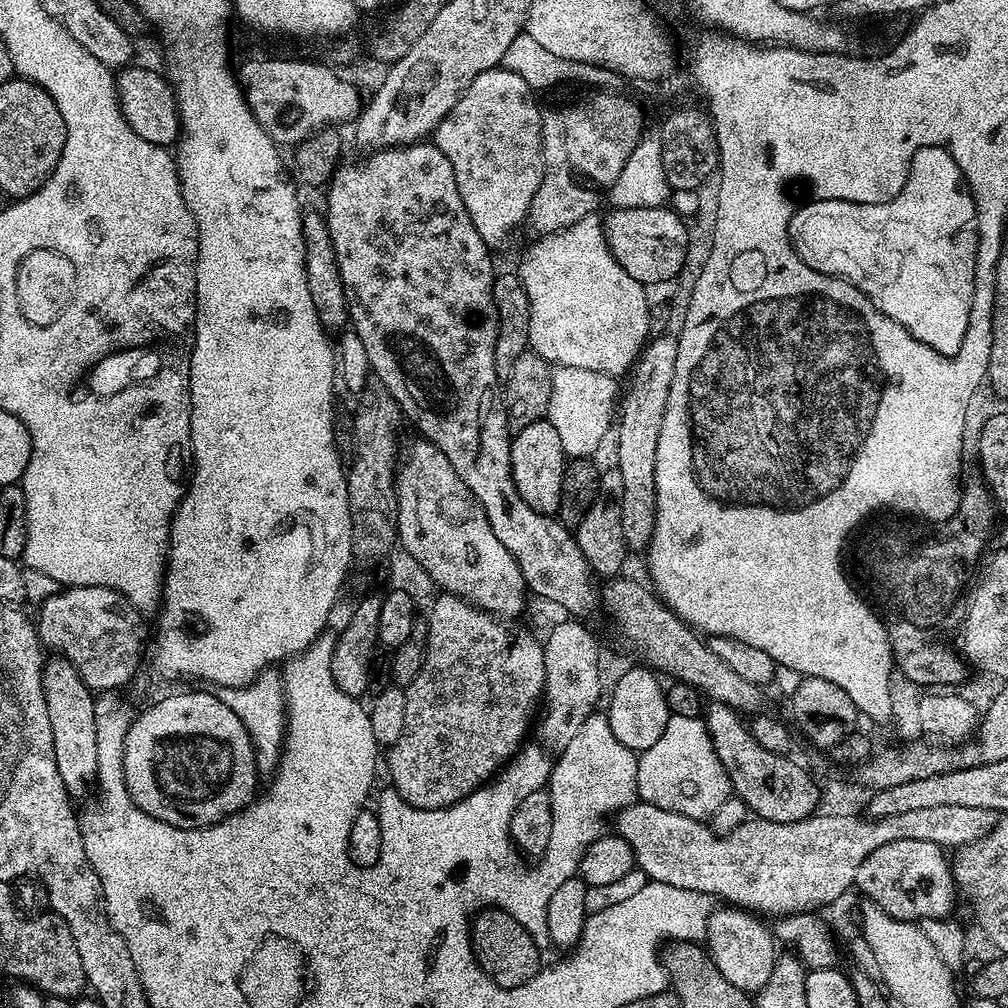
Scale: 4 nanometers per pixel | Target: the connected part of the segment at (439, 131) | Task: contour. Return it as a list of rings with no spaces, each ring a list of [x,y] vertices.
[[[501,66],[491,68],[485,72],[480,72],[478,78],[474,78],[474,82],[470,82],[470,86],[462,94],[462,98],[458,98],[458,102],[454,106],[454,110],[450,110],[450,114],[446,114],[446,118],[442,118],[442,122],[437,126],[434,133],[434,143],[438,150],[442,150],[442,154],[446,154],[446,158],[450,158],[450,166],[454,166],[454,182],[458,182],[458,194],[462,194],[462,202],[466,206],[466,214],[470,214],[470,222],[474,222],[474,226],[478,230],[478,234],[484,239],[489,249],[497,250],[512,236],[512,231],[521,223],[527,221],[528,211],[534,202],[534,194],[538,192],[538,186],[544,177],[544,143],[542,142],[542,126],[544,118],[542,108],[536,105],[536,97],[533,88],[527,84],[521,75],[514,73]]]

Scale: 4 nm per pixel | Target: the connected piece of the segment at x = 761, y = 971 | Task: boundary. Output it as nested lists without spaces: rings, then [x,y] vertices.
[[[739,906],[720,907],[708,917],[706,951],[718,966],[722,978],[726,978],[726,982],[734,982],[738,990],[749,994],[760,992],[762,986],[770,982],[770,974],[776,965],[777,941],[773,933],[772,936],[768,933],[767,926],[763,924],[765,921],[759,915]]]

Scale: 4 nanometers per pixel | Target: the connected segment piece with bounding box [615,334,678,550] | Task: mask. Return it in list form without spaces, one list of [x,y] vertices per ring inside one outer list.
[[[656,334],[645,343],[634,367],[631,369],[630,377],[632,376],[632,385],[628,388],[628,393],[623,393],[622,403],[618,408],[618,427],[616,432],[616,464],[618,467],[618,474],[622,478],[622,498],[619,500],[622,506],[622,534],[624,535],[624,543],[629,549],[640,548],[640,550],[647,549],[650,538],[654,534],[654,518],[656,517],[656,459],[658,458],[658,434],[662,434],[662,418],[666,414],[666,402],[670,398],[670,386],[674,382],[674,362],[678,362],[678,342],[676,336],[660,336],[664,334]]]

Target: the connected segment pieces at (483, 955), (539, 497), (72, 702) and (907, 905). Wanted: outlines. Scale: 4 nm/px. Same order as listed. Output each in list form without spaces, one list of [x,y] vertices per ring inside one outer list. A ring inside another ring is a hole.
[[[481,908],[472,918],[472,953],[478,966],[498,986],[517,988],[542,970],[540,956],[542,949],[535,944],[534,938],[519,925],[514,918],[501,908]]]
[[[548,419],[530,422],[530,426],[512,436],[510,462],[514,486],[526,503],[545,514],[559,513],[566,457],[562,450],[562,441],[558,439],[558,430],[554,430]]]
[[[52,658],[44,664],[47,672],[46,714],[50,714],[50,734],[54,734],[54,762],[58,762],[58,774],[62,774],[62,786],[66,786],[73,801],[80,799],[96,782],[98,768],[98,730],[96,729],[96,700],[92,689],[86,687],[78,670],[69,660]]]
[[[899,840],[878,846],[858,866],[855,887],[865,892],[871,903],[882,906],[886,914],[899,920],[943,920],[951,917],[956,904],[958,883],[953,875],[953,865],[944,856],[945,849],[934,842]]]

